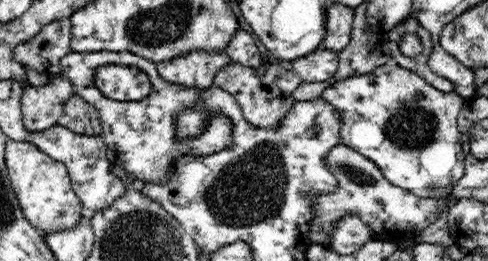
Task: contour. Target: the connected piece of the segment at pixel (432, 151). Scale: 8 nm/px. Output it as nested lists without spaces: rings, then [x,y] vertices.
[[[393,60],[373,72],[348,77],[321,97],[338,113],[341,144],[367,156],[394,186],[421,198],[448,198],[465,173],[457,120],[465,99],[455,90],[438,91]]]

